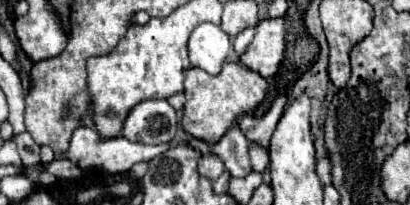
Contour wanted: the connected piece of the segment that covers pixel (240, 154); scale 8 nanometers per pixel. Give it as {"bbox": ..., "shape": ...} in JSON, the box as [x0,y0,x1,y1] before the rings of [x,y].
{"bbox":[216,124,252,178],"shape":[[[232,124],[232,128],[228,128],[228,132],[216,144],[220,144],[224,150],[224,154],[218,158],[234,178],[244,178],[252,172],[248,160],[248,140],[244,140],[244,132],[240,132],[238,124]]]}

